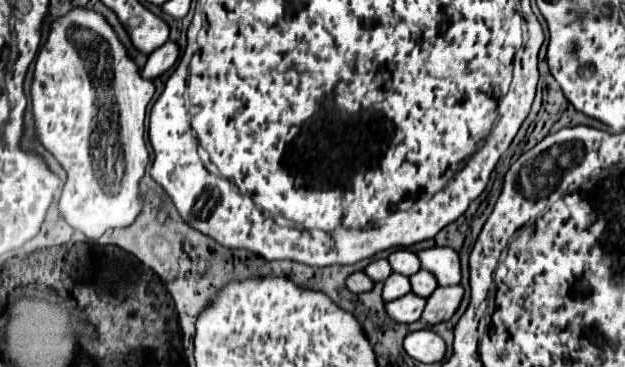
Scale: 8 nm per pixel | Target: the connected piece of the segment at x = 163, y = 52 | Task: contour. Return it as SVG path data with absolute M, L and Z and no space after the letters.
M167 41L165 45L161 45L159 49L155 49L149 59L147 59L147 65L143 67L141 75L145 79L155 79L159 75L163 75L165 71L169 71L173 67L173 63L177 61L179 57L179 45L175 41Z

